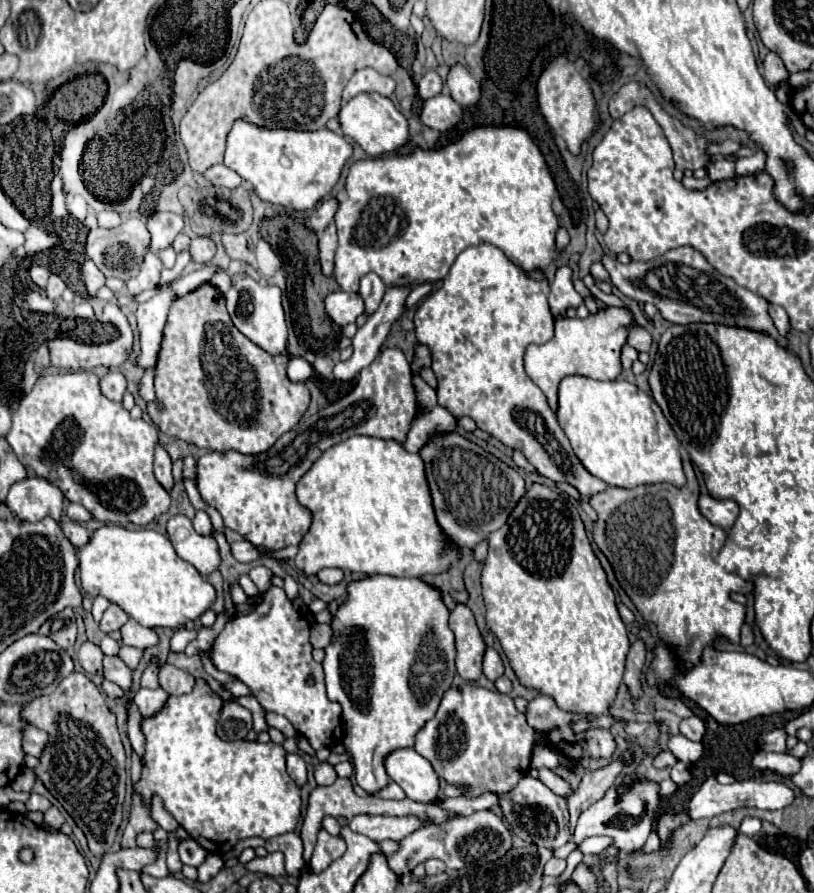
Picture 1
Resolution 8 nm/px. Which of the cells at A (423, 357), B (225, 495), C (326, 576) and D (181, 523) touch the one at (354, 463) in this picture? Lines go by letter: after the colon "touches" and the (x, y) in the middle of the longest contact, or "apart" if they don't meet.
A: apart
B: touches (317, 458)
C: touches (330, 567)
D: apart

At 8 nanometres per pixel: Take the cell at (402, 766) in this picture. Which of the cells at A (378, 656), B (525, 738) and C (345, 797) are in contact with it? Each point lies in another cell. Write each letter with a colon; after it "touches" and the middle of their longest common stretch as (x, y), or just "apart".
A: touches (387, 754)
B: touches (428, 762)
C: touches (418, 801)

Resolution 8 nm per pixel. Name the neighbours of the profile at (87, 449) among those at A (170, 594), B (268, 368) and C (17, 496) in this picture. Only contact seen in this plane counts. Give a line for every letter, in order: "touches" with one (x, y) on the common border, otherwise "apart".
A: touches (114, 524)
B: touches (155, 425)
C: touches (51, 482)

